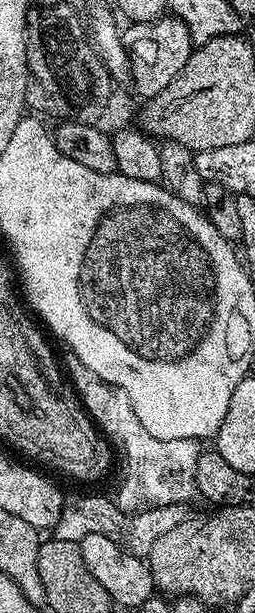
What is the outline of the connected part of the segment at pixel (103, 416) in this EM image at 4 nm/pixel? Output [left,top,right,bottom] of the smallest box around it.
[64,357,200,514]

